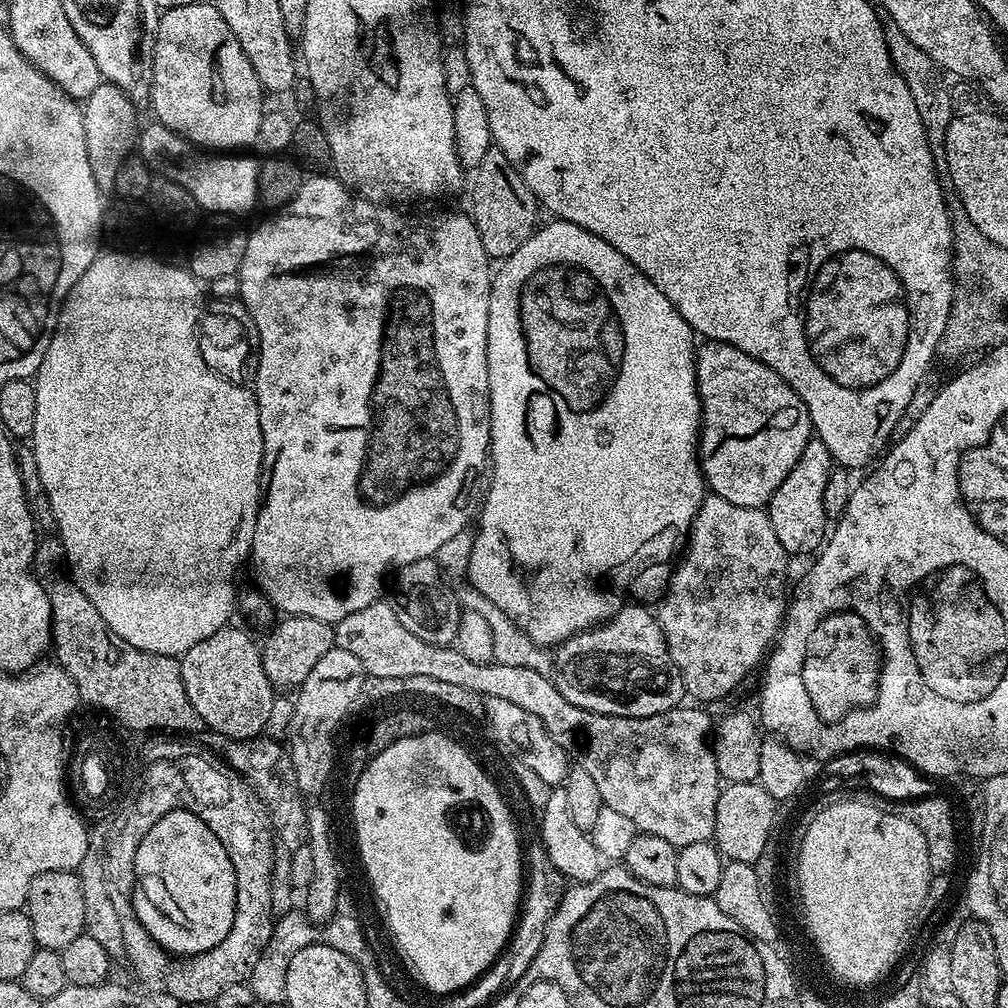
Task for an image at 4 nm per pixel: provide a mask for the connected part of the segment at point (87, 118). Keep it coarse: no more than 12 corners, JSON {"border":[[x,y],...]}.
{"border":[[101,82],[83,103],[86,150],[103,192],[138,142],[137,105]]}

